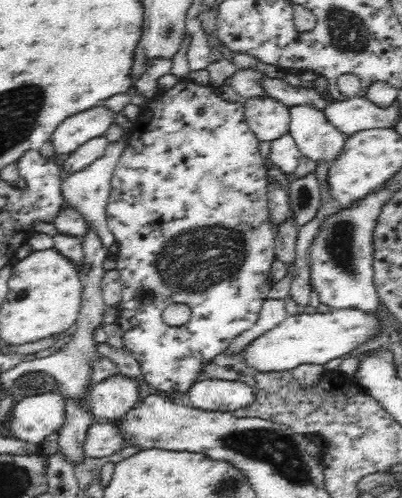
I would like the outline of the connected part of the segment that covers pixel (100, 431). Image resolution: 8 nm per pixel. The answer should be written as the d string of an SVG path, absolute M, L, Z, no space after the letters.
M97 420L88 429L81 451L83 456L104 458L122 448L122 437L112 422L99 422Z

